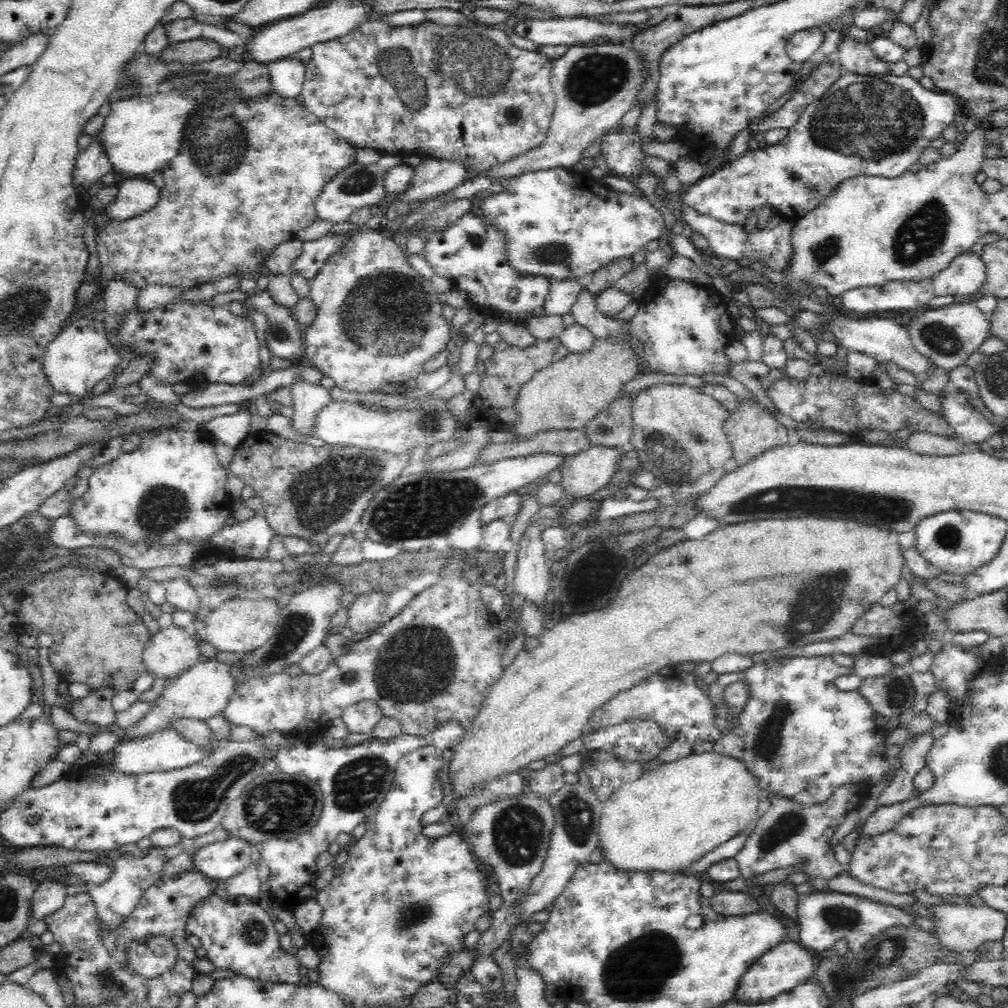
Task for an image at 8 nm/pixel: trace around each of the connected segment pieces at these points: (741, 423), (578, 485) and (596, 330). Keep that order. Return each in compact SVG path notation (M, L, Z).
M742 399L738 408L729 413L724 428L732 445L733 458L738 466L750 462L750 459L764 454L766 450L782 447L793 441L791 434L782 423L774 419L764 407L760 407L758 403L750 403L747 399Z
M592 445L576 455L566 457L560 468L560 486L564 496L578 500L602 489L616 470L623 449Z
M584 289L572 306L571 314L576 317L579 326L586 328L596 339L617 338L622 340L628 336L620 320L612 320L602 315L595 304L595 298Z

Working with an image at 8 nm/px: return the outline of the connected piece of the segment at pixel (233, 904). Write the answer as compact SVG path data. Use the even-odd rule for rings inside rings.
M217 895L194 904L187 918L187 924L181 937L192 934L197 936L205 957L214 968L231 970L236 975L264 982L286 982L299 984L305 981L300 975L300 966L295 949L281 946L281 935L276 931L274 916L262 904L239 903L236 899L222 899Z

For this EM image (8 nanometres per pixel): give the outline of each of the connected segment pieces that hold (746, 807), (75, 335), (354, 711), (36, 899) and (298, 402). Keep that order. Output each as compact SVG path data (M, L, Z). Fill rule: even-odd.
M694 751L691 755L676 759L674 762L663 763L659 769L642 773L641 778L638 778L634 782L624 784L609 800L604 801L604 810L602 812L602 818L600 818L598 832L599 847L602 850L603 860L610 861L616 869L632 871L634 873L636 871L662 871L668 873L680 872L685 868L688 869L694 862L698 862L700 858L706 856L708 852L715 850L724 842L736 836L736 834L751 828L757 820L756 812L758 812L759 802L766 798L767 793L759 788L757 778L755 778L754 774L750 773L750 770L746 769L746 764L740 761L740 759L714 752L703 753Z
M95 316L80 318L62 330L62 334L49 343L42 358L43 372L52 389L58 394L72 397L90 396L94 386L110 375L121 362L120 354L107 341L103 320Z
M363 700L348 706L341 714L346 724L348 733L370 735L376 722L382 718L382 711L376 703L370 700Z
M54 878L52 882L43 882L38 885L34 891L30 908L32 921L42 921L46 916L56 912L56 909L62 908L67 893L68 882Z
M302 377L295 379L289 387L292 392L294 416L291 418L292 426L301 434L312 436L312 422L318 408L328 403L330 395L328 390L320 386L314 386L304 381Z

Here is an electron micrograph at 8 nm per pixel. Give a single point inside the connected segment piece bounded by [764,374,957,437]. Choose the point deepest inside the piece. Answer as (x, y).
(836, 402)

